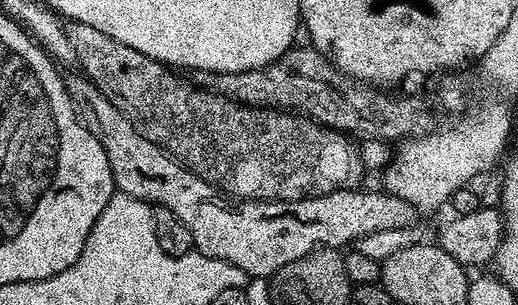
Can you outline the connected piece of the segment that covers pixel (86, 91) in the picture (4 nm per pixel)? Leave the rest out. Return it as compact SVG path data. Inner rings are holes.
M67 75L67 96L74 105L78 118L101 141L101 149L105 149L105 157L109 157L109 169L113 173L116 188L129 197L144 199L155 207L169 209L169 213L177 213L181 217L185 229L193 233L194 250L205 257L217 257L217 261L229 261L229 265L237 265L248 277L270 277L276 275L289 261L297 261L311 251L320 249L343 249L354 244L361 237L372 235L394 227L410 228L410 223L417 218L414 207L396 195L388 195L382 189L363 191L334 191L328 195L318 195L312 199L296 199L294 201L243 201L236 205L228 196L220 193L211 184L206 183L199 175L194 175L179 160L153 145L130 121L123 116L121 109L113 105L90 79L79 75Z

